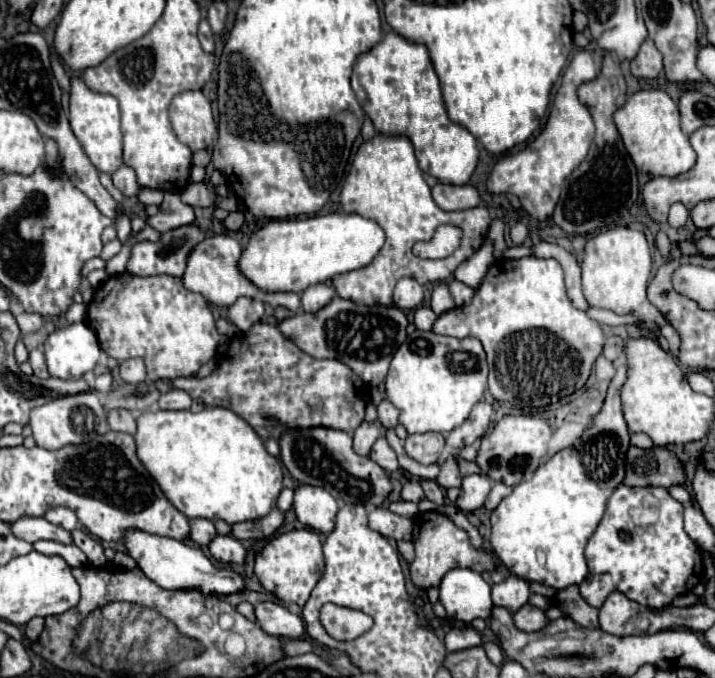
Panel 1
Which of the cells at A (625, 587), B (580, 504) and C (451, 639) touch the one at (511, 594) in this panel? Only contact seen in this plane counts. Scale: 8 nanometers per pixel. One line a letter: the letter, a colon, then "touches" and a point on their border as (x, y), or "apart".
A: apart
B: touches (519, 577)
C: apart

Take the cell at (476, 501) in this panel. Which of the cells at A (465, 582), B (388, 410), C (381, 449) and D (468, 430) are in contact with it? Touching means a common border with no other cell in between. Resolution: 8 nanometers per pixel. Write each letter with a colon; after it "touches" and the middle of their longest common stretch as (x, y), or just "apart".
A: apart
B: apart
C: apart
D: apart

